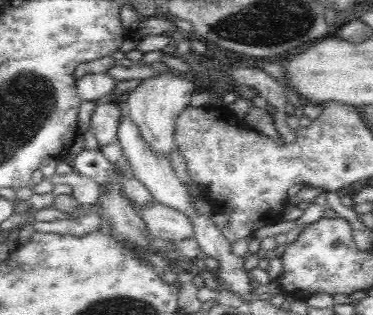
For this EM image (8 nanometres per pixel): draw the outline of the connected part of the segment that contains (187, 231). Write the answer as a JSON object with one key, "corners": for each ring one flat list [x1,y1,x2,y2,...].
{"corners":[[151,200,136,209,139,217,146,223,148,233,154,235,157,240,175,243,193,237,193,225,190,219,175,208]]}

